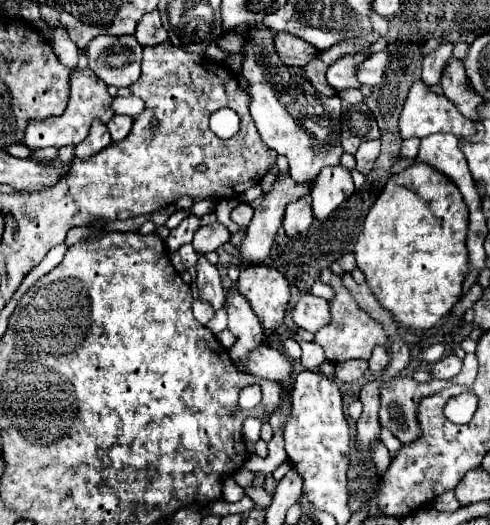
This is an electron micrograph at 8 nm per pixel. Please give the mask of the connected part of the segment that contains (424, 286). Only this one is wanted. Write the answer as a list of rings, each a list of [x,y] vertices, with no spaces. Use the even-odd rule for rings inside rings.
[[[416,161],[402,173],[392,175],[384,185],[376,203],[364,219],[362,235],[356,241],[356,265],[364,273],[366,283],[378,303],[392,313],[392,317],[406,329],[426,331],[436,327],[456,305],[462,289],[462,281],[468,273],[466,251],[466,227],[468,209],[460,191],[442,173]]]

